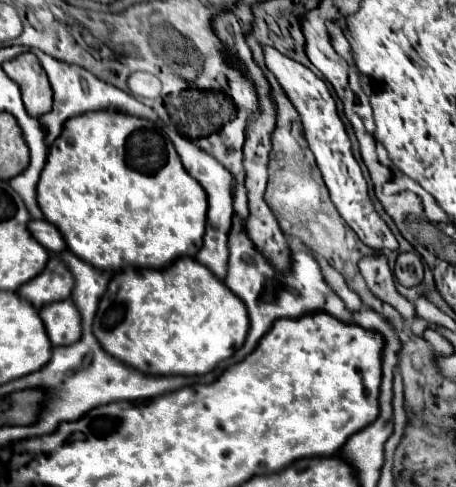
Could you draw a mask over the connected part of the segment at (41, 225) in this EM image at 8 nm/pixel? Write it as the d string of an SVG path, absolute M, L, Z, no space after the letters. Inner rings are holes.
M41 219L41 221L29 221L29 231L33 233L33 237L45 245L45 249L51 249L53 253L61 253L67 245L63 235L59 233L59 229L55 225L51 225L49 221Z

